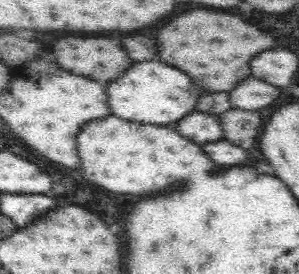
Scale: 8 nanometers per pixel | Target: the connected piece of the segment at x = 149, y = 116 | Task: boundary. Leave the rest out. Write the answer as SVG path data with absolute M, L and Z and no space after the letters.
M161 61L133 63L115 79L109 80L104 87L109 114L124 120L149 125L173 127L177 120L195 110L196 101L205 91L197 89L189 77Z

